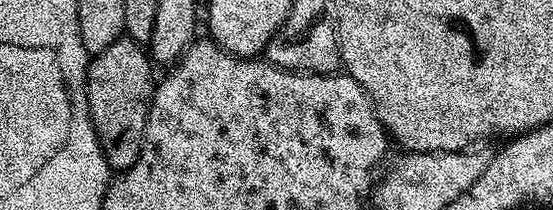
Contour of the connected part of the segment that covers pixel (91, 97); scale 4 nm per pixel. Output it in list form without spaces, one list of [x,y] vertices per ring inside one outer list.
[[[129,38],[112,42],[108,50],[97,53],[86,65],[86,101],[90,107],[90,121],[94,123],[102,154],[115,173],[126,171],[136,158],[140,158],[156,87],[153,70],[147,49]]]

